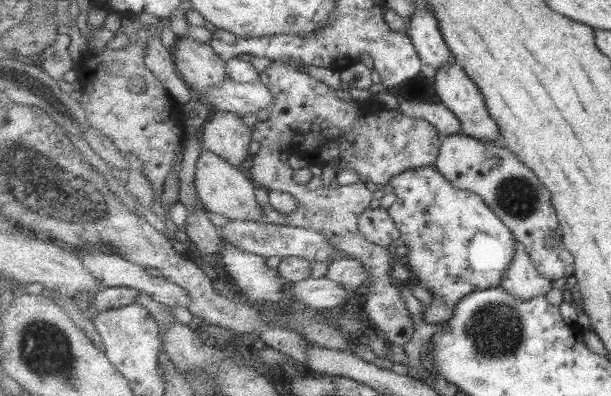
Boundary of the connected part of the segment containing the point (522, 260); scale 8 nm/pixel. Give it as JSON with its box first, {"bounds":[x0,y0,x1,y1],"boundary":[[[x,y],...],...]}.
{"bounds":[501,241,554,300],"boundary":[[[518,241],[516,256],[514,256],[510,268],[505,272],[501,287],[517,299],[530,300],[546,296],[550,290],[554,290],[554,281],[544,278],[539,273],[528,250],[526,250],[526,246]]]}

